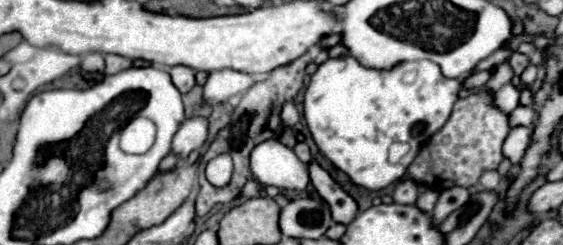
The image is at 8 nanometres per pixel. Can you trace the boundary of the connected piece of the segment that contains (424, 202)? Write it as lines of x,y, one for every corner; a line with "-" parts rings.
428,189
428,191
420,193
420,197
418,197
418,201
416,201
416,207
418,207
420,211
424,211
424,213
432,213
432,209
434,209
434,205
436,205
436,199
438,199
438,193

